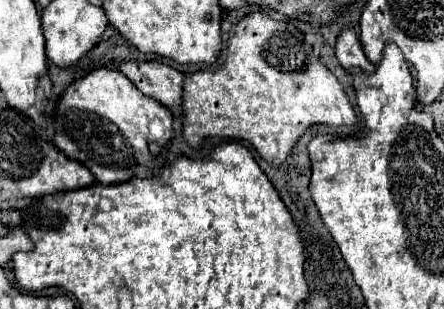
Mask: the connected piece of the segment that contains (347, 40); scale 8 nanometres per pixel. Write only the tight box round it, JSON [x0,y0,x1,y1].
[336,27,374,75]

